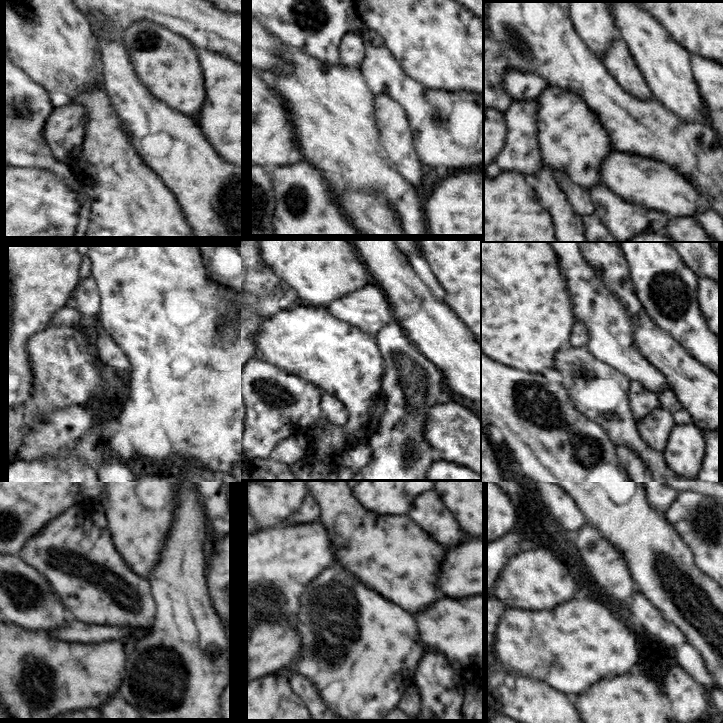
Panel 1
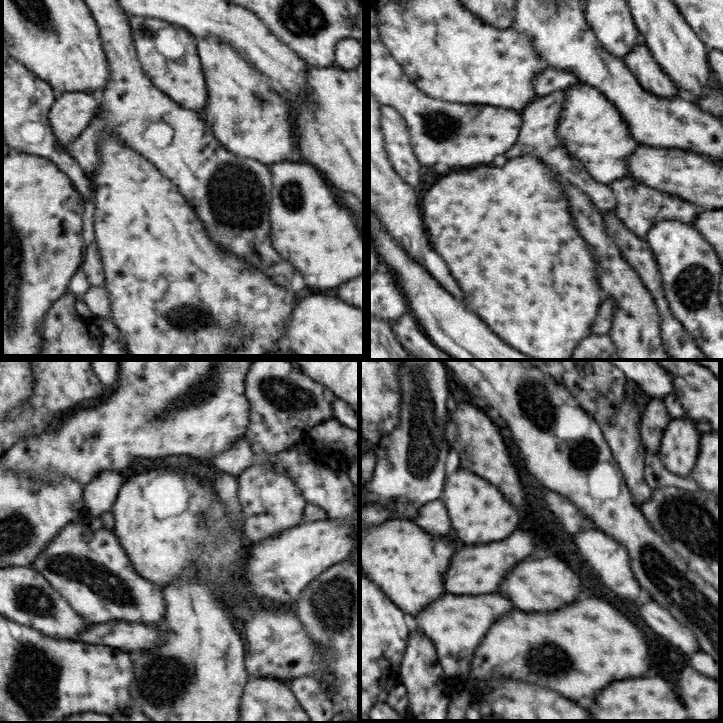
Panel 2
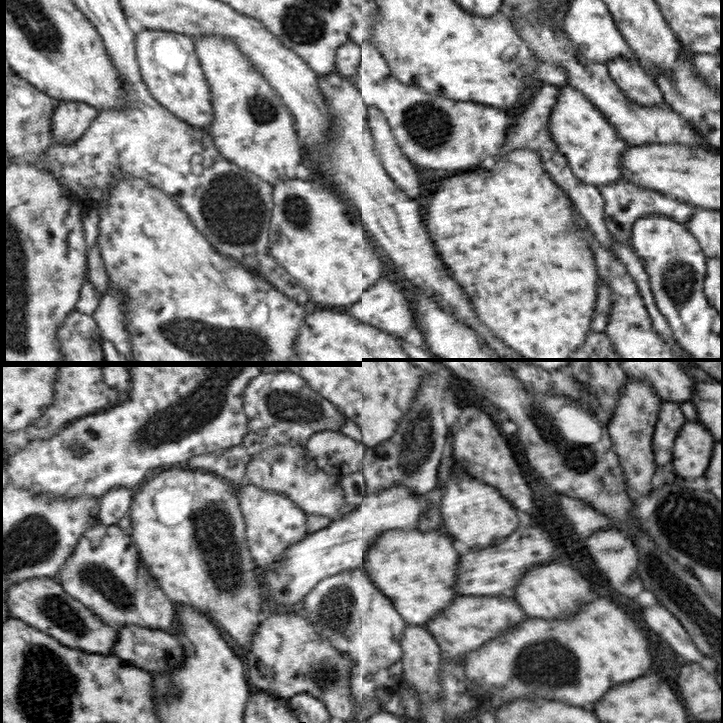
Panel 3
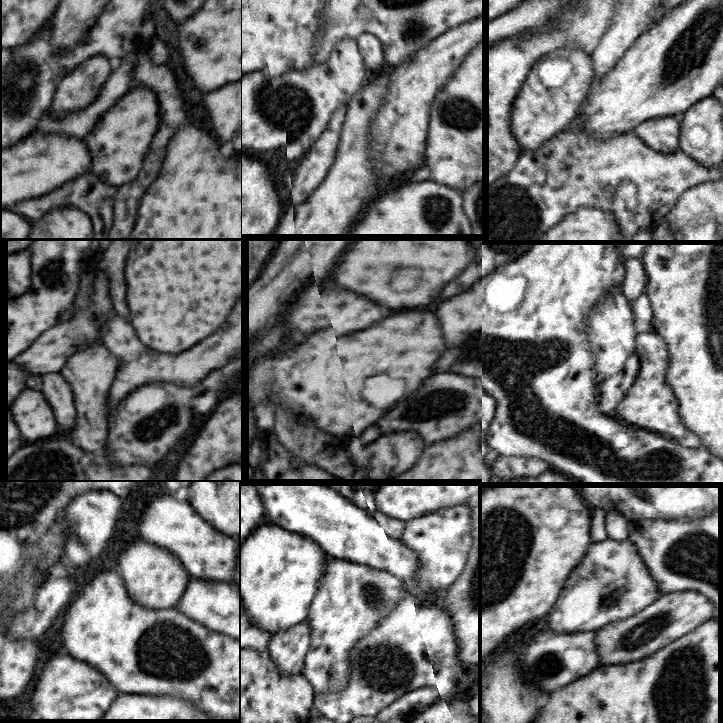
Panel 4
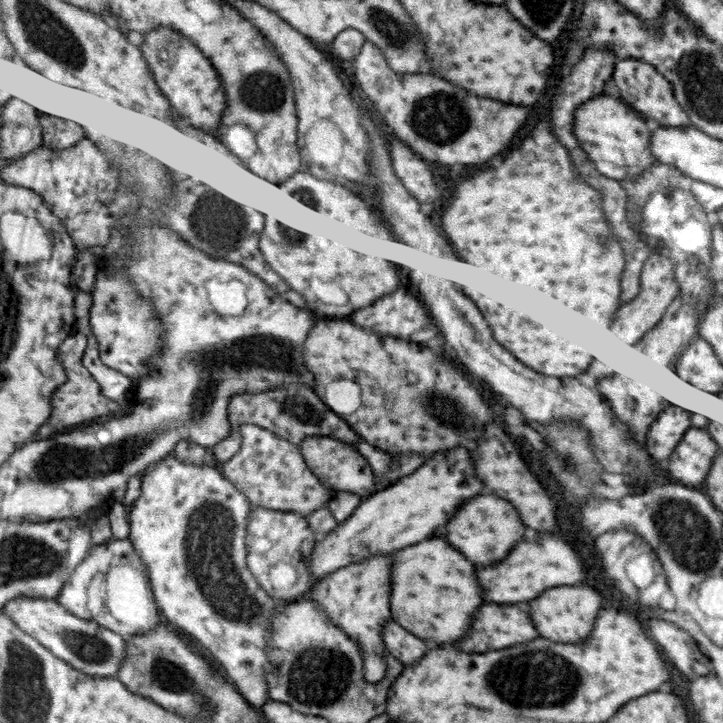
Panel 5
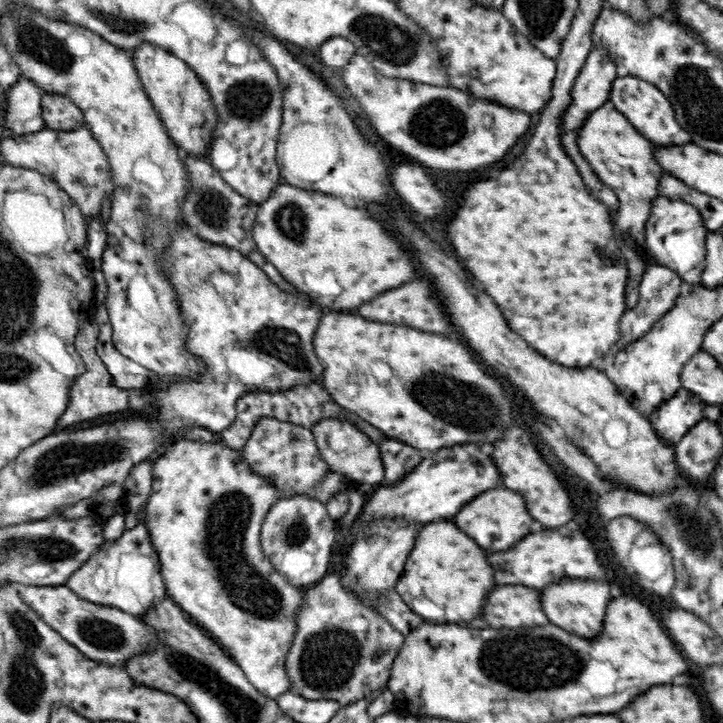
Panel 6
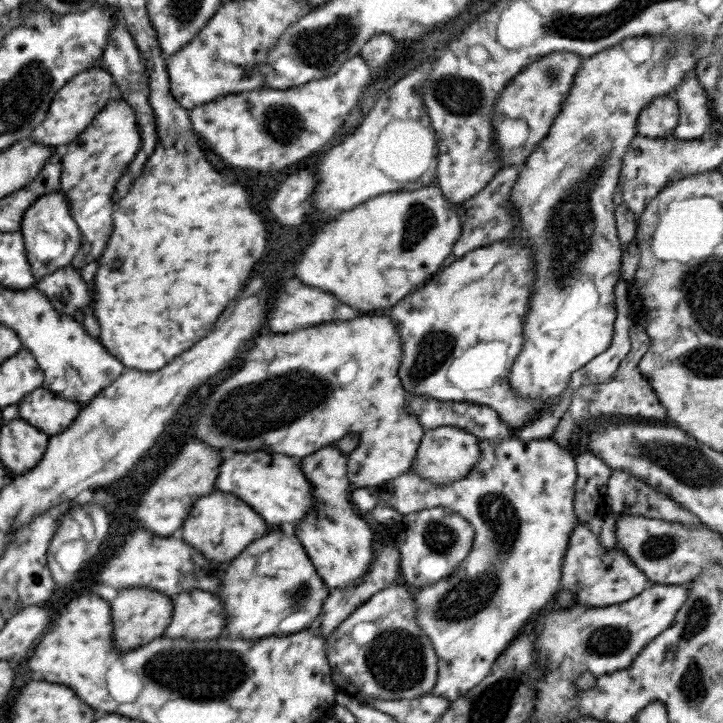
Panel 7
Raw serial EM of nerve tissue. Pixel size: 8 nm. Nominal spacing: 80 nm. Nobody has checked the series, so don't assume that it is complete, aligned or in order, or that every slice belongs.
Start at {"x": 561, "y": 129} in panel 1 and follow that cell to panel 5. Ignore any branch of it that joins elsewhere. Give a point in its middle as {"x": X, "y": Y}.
{"x": 618, "y": 138}

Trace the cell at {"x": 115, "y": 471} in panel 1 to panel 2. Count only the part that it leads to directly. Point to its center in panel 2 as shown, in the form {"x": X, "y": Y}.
{"x": 102, "y": 492}

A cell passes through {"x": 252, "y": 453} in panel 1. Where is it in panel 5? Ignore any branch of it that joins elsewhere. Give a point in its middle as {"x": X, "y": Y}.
{"x": 294, "y": 411}

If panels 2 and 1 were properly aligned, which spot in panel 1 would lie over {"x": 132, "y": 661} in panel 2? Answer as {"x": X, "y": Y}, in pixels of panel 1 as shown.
{"x": 128, "y": 660}

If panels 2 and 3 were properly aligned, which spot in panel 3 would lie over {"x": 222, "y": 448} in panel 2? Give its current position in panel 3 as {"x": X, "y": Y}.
{"x": 226, "y": 458}

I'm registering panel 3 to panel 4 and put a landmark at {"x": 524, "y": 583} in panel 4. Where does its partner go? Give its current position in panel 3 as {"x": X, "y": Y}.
{"x": 198, "y": 575}

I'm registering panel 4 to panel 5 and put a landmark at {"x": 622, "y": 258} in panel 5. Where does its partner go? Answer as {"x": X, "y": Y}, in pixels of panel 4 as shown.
{"x": 118, "y": 268}

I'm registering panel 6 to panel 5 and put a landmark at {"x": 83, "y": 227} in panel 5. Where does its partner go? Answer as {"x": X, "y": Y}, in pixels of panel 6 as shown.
{"x": 91, "y": 205}

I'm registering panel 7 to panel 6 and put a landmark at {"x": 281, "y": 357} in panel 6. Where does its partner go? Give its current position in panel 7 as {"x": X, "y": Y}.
{"x": 441, "y": 359}

